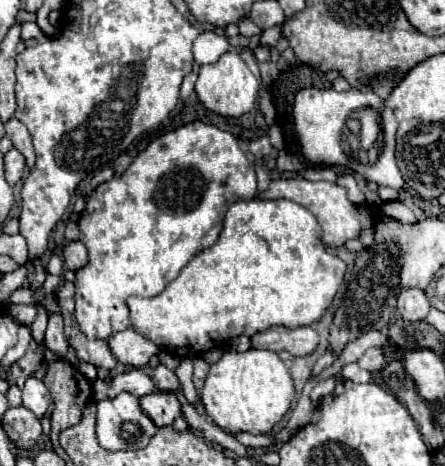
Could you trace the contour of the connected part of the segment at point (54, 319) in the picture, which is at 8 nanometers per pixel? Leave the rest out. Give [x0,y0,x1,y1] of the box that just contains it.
[45,313,69,359]

